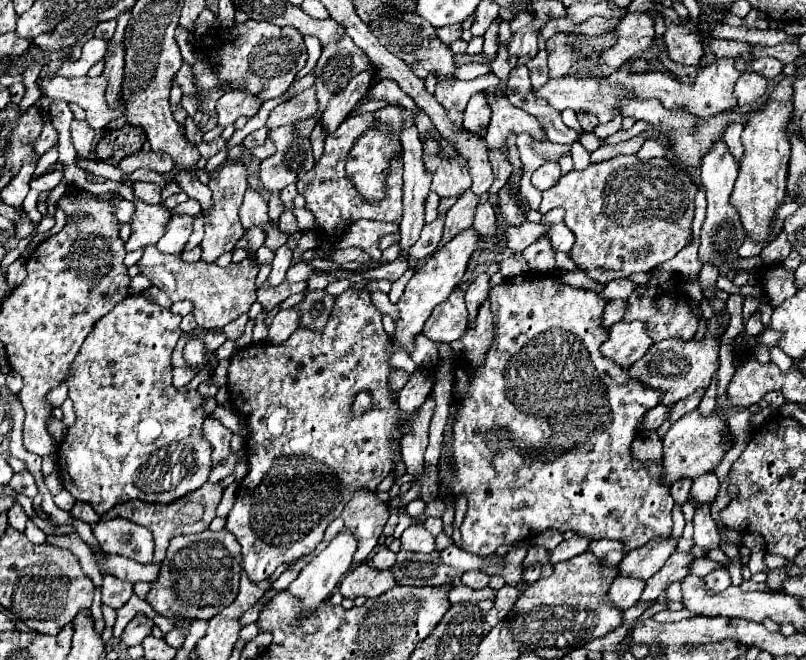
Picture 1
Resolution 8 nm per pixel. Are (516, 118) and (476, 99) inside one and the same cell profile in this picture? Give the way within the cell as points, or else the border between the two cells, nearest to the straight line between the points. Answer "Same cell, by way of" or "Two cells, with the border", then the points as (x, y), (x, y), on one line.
Two cells, with the border (481, 136), (486, 134), (486, 127), (489, 125), (492, 116), (492, 110), (486, 95)

